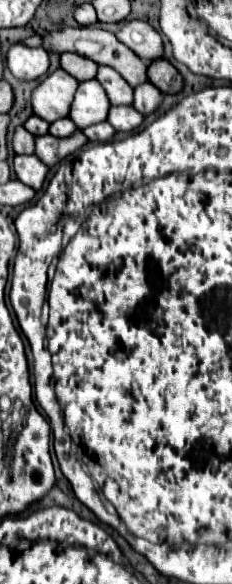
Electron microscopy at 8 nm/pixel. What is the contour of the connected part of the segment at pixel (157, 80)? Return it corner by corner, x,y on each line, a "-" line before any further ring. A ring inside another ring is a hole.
155,59
149,63
147,79
163,93
179,93
183,87
179,71
165,59

